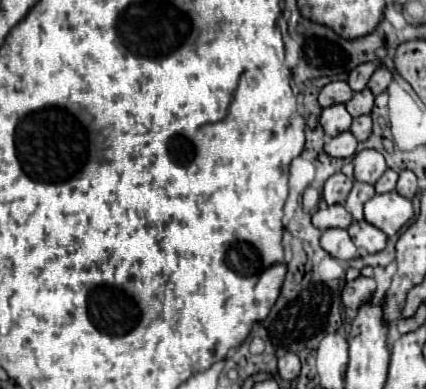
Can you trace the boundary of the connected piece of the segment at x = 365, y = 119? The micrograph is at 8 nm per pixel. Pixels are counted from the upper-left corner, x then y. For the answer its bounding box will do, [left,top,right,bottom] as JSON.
[350,115,372,141]

